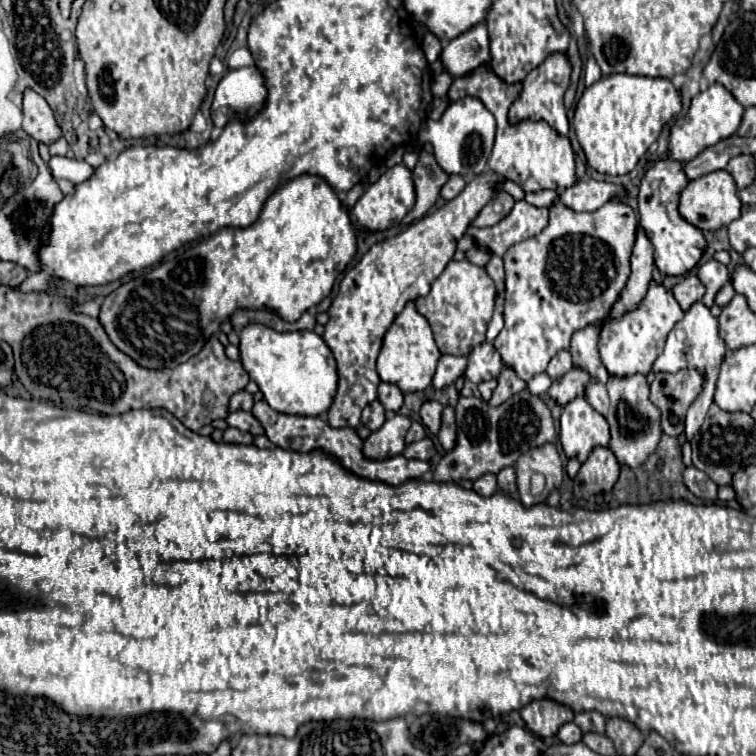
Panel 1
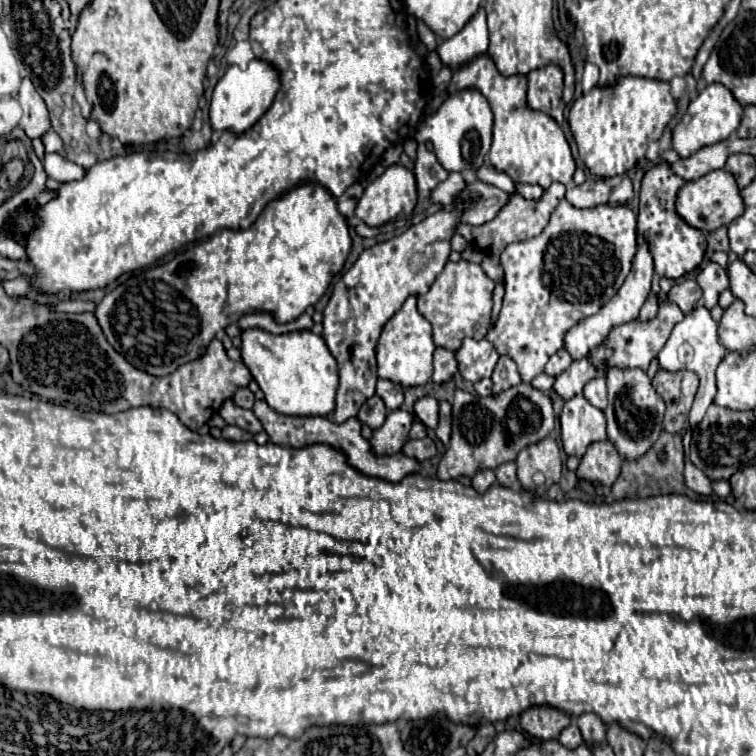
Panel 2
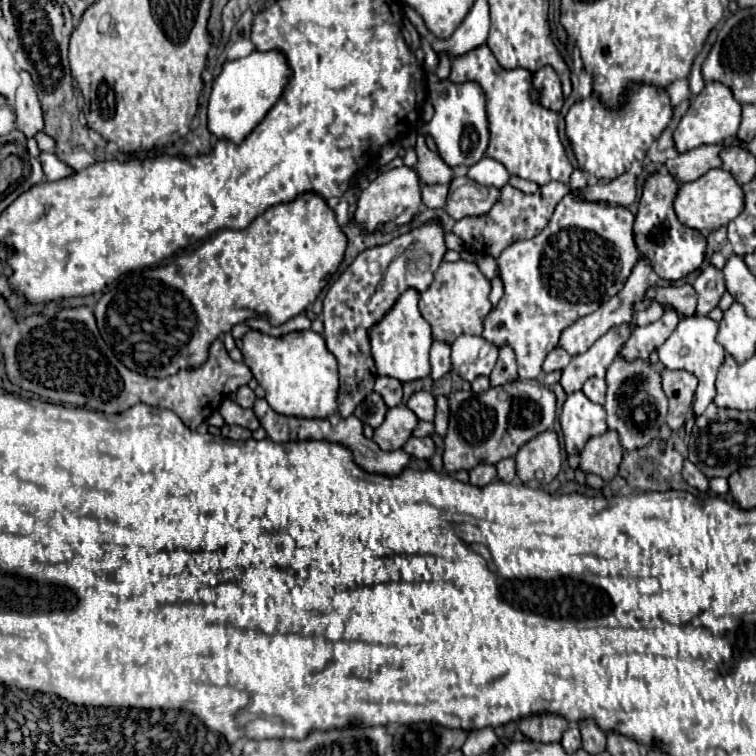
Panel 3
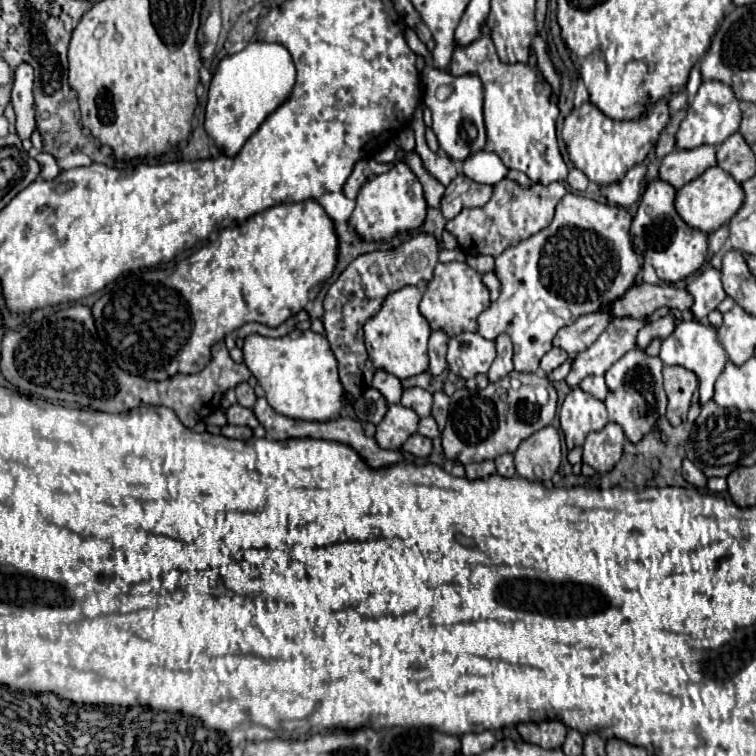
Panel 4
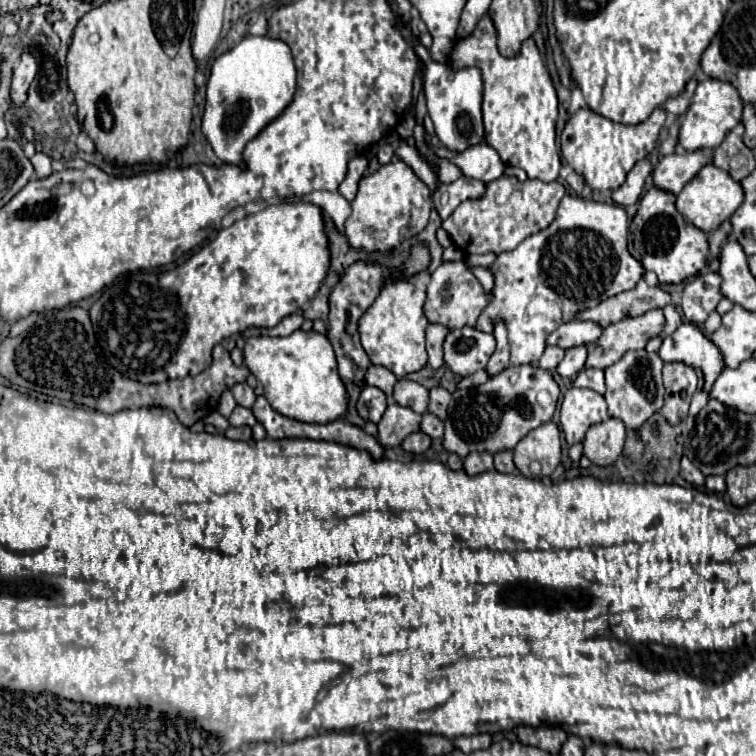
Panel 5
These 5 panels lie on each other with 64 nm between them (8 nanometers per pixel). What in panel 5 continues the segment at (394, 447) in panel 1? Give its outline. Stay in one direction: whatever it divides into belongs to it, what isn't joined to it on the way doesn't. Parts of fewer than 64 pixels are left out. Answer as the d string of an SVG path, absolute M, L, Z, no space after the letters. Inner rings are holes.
M392 402L382 420L378 422L378 442L382 446L400 446L402 440L420 428L422 414L416 414L412 408L404 408Z

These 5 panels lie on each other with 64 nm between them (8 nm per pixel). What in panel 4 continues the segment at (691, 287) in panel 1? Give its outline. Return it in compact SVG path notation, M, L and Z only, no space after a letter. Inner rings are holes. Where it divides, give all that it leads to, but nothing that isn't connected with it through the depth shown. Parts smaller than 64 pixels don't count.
M640 282L610 302L610 314L612 318L644 318L662 306L668 306L674 312L688 312L692 296L674 286L652 286Z

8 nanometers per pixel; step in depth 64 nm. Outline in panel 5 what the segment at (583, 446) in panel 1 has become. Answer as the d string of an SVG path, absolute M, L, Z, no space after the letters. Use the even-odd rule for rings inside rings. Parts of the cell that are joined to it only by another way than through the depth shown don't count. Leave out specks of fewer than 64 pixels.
M570 388L560 406L560 424L568 446L582 442L586 430L608 418L604 396L590 388Z

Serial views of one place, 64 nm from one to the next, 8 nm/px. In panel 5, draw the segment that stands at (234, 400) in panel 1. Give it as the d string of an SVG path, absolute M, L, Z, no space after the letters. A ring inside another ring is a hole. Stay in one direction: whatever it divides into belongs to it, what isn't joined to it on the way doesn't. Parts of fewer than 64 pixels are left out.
M246 382L232 386L232 394L234 394L236 402L238 402L240 406L244 406L244 408L252 408L252 404L254 404L254 400L256 400L254 390L252 390Z

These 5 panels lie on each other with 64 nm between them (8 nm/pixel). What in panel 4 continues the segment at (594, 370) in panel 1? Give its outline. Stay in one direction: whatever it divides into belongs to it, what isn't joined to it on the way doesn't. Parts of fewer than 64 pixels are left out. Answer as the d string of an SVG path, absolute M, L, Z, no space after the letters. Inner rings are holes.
M604 306L600 312L580 316L574 324L560 328L560 332L556 332L552 344L566 350L570 356L584 352L588 346L592 346L596 342L596 338L604 332L604 328L610 324L610 320L612 320L612 316L610 316L608 308Z

